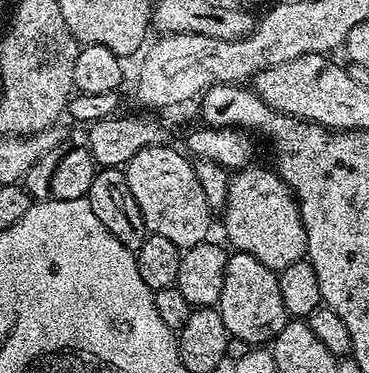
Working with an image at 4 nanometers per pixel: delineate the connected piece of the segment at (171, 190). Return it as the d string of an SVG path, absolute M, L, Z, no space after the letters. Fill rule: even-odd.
M152 144L146 150L138 150L138 154L130 158L124 173L126 182L130 182L130 194L134 194L138 210L142 210L149 233L174 242L174 246L183 250L209 239L208 227L212 224L214 210L206 202L195 163L183 151L180 153L172 147Z

